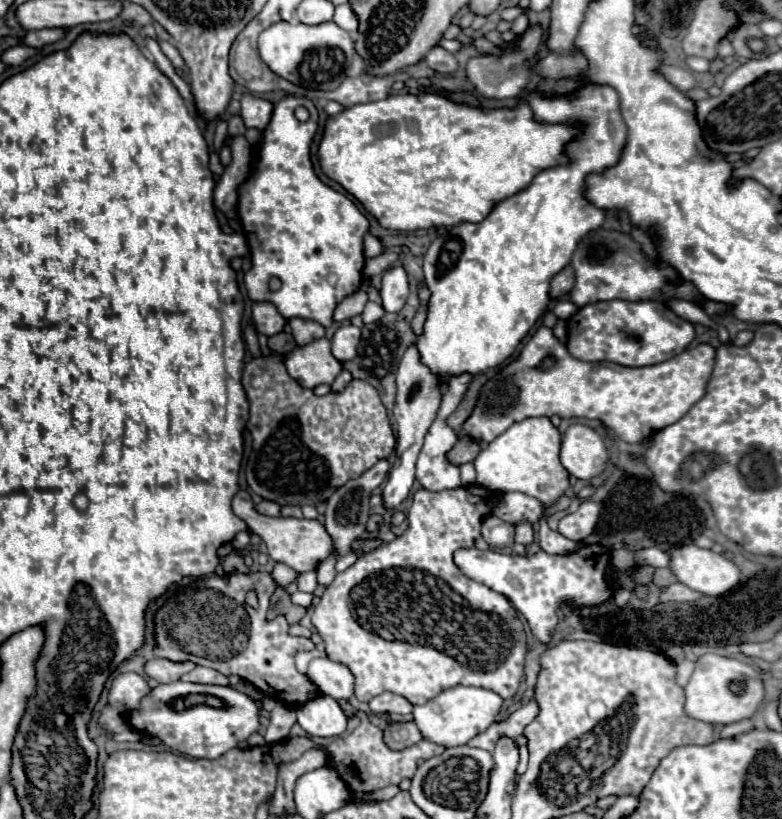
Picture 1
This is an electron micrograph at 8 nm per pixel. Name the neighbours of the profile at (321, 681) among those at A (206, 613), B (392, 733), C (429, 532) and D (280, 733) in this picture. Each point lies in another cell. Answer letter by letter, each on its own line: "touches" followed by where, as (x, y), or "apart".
A: touches (313, 683)
B: apart
C: touches (347, 668)
D: apart

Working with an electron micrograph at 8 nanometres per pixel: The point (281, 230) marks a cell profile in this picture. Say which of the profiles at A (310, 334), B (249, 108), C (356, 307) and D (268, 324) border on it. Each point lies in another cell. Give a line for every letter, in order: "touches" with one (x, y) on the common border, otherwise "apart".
A: touches (308, 319)
B: touches (271, 116)
C: touches (340, 302)
D: touches (274, 305)

